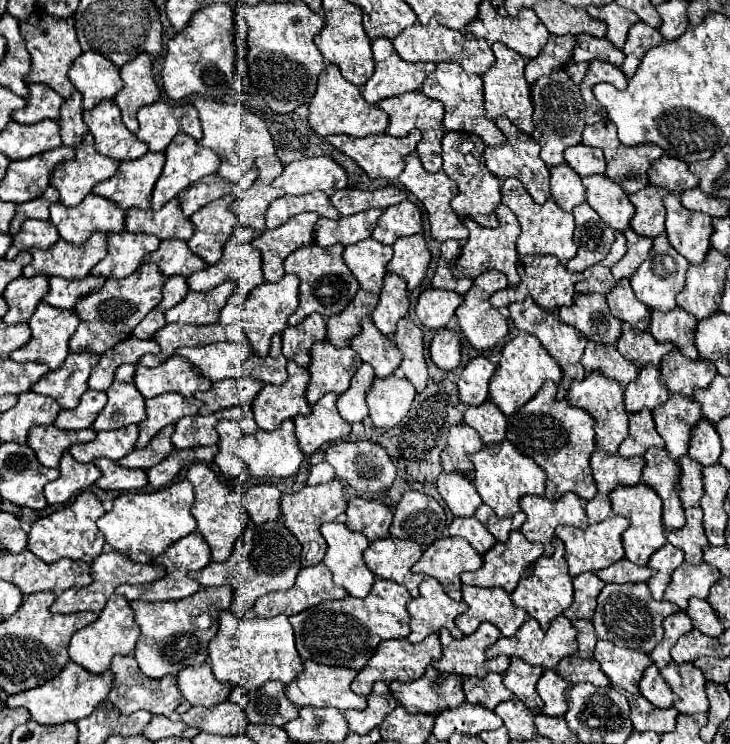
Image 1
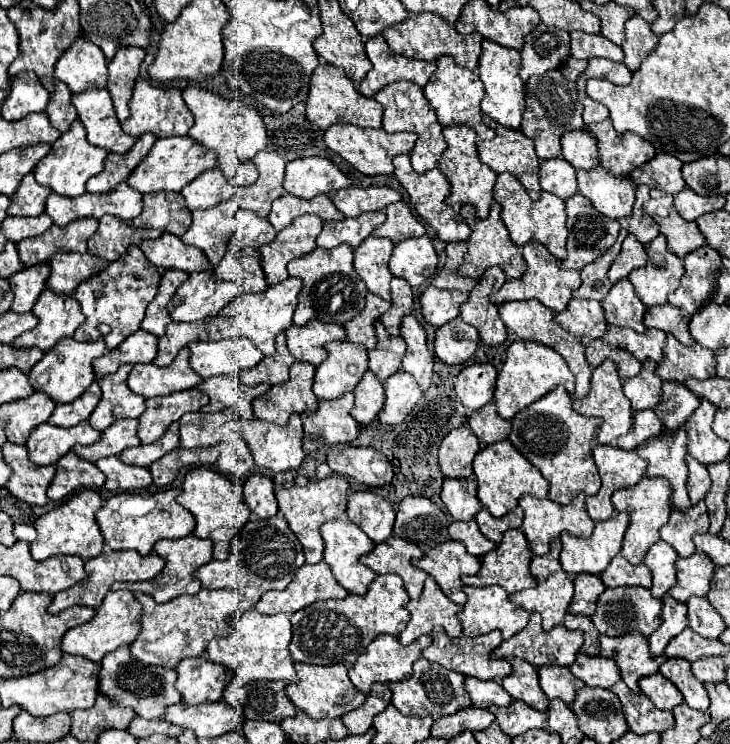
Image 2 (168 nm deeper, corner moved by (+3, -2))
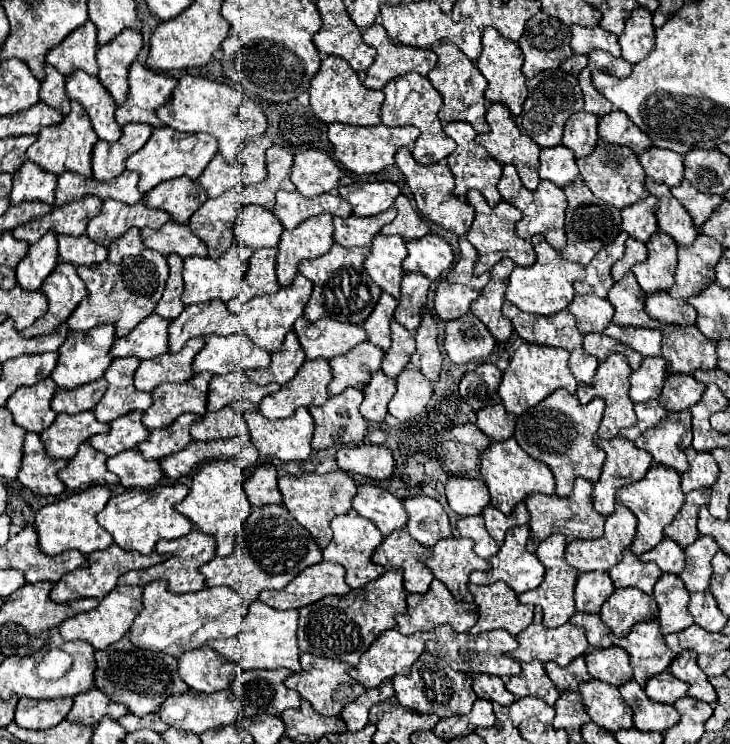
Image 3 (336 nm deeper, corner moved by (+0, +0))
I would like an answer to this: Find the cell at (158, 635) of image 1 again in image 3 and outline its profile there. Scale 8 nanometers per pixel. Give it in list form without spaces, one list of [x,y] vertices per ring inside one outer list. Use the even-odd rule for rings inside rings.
[[[165,580],[151,582],[143,588],[143,610],[137,614],[129,634],[137,648],[165,652],[179,658],[183,652],[201,648],[211,638],[231,638],[239,632],[245,618],[243,600],[233,588],[203,588],[191,594],[173,594]]]

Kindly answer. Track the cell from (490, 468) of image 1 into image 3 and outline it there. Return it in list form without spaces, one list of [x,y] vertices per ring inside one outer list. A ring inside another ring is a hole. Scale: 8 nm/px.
[[[509,438],[505,442],[493,442],[483,454],[481,454],[481,474],[483,480],[491,492],[491,506],[499,508],[503,514],[511,514],[513,508],[523,502],[531,492],[555,492],[555,478],[553,472],[547,468],[547,464],[531,458],[515,438]]]

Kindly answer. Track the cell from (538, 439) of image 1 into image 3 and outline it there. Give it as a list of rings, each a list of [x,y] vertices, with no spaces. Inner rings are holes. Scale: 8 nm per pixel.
[[[555,390],[543,402],[517,418],[515,440],[531,458],[545,462],[551,468],[557,480],[559,496],[569,496],[573,490],[573,480],[579,476],[589,482],[599,480],[605,452],[595,444],[595,434],[603,418],[603,410],[605,404],[601,398],[593,398],[589,404],[581,404],[575,394],[569,394],[567,390]]]

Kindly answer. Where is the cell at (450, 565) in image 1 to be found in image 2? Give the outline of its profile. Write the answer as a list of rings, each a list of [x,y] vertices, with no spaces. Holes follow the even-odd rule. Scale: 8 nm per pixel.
[[[454,540],[438,544],[420,560],[412,560],[412,564],[416,568],[426,570],[428,576],[432,576],[434,582],[440,586],[440,590],[456,604],[466,602],[460,576],[476,574],[480,570],[480,560],[468,554],[462,542],[454,542]]]

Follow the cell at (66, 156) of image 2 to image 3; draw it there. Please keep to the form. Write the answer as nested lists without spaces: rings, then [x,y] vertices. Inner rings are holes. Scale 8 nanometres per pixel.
[[[71,100],[71,112],[63,118],[61,124],[53,124],[51,128],[43,128],[43,132],[39,132],[37,142],[27,150],[27,158],[57,176],[63,174],[65,170],[71,170],[85,178],[91,178],[93,176],[91,152],[93,152],[95,140],[99,138],[95,136],[95,130],[91,128],[87,112],[83,112],[83,106],[79,102]]]

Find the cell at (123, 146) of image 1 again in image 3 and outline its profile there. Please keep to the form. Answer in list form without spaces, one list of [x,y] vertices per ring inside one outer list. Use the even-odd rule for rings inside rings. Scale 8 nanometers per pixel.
[[[83,70],[71,72],[71,76],[65,76],[65,92],[69,98],[81,102],[99,140],[115,142],[121,138],[121,126],[115,120],[117,104],[95,76]]]

